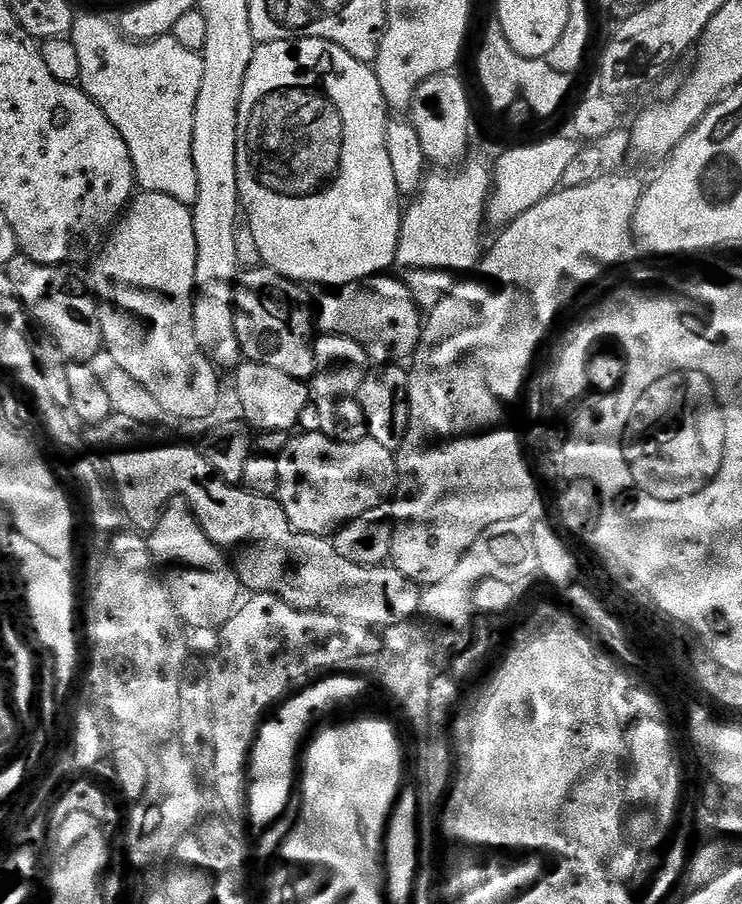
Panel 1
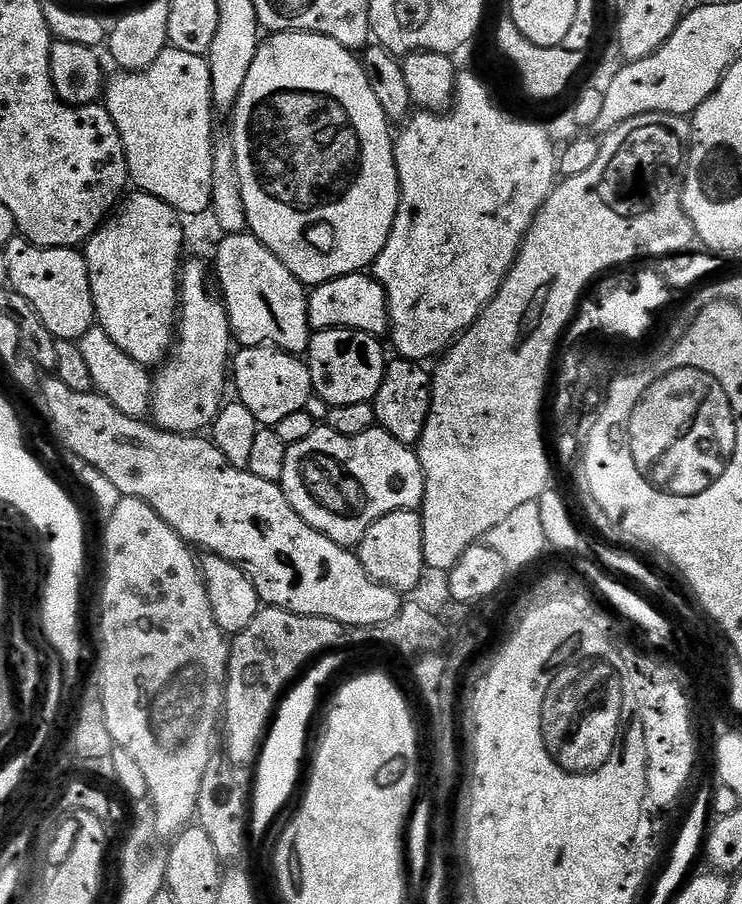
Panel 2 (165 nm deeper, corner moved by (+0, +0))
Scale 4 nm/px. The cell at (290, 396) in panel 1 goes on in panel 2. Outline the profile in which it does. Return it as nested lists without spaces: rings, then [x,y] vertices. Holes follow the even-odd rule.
[[[265,346],[262,348],[245,348],[239,349],[240,353],[235,353],[234,359],[230,364],[230,376],[234,381],[236,379],[236,392],[239,403],[254,414],[257,425],[275,426],[282,422],[282,418],[287,418],[289,414],[298,414],[309,407],[308,399],[313,399],[314,393],[311,382],[311,370],[307,363],[299,355],[291,352],[284,352],[281,348]]]

